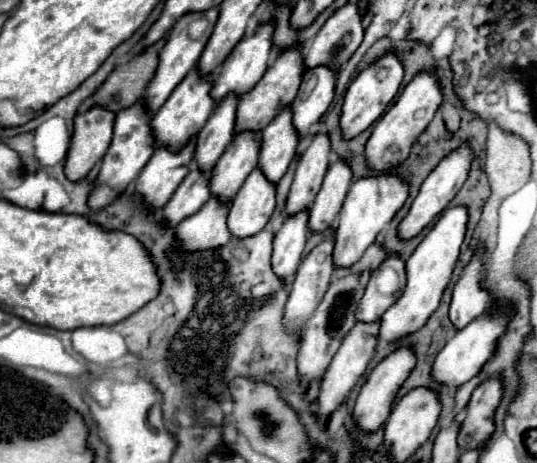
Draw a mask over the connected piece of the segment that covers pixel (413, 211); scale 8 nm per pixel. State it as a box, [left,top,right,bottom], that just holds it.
[398,142,474,238]

